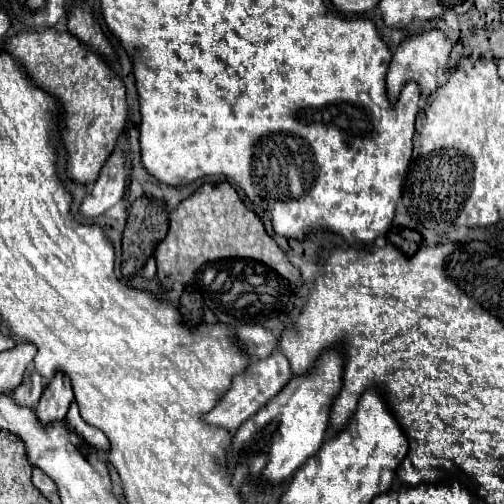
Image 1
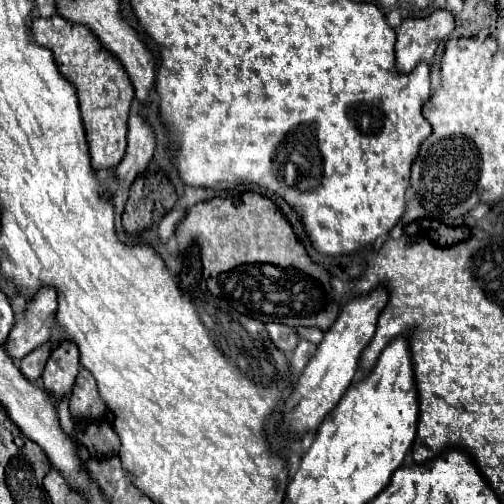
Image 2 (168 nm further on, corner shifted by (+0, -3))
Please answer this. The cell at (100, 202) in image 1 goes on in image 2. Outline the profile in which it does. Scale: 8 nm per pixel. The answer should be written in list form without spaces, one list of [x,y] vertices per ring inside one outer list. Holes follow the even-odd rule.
[[[141,115],[129,117],[127,151],[123,161],[117,165],[117,179],[121,185],[131,185],[139,173],[149,167],[157,139],[151,125]]]

